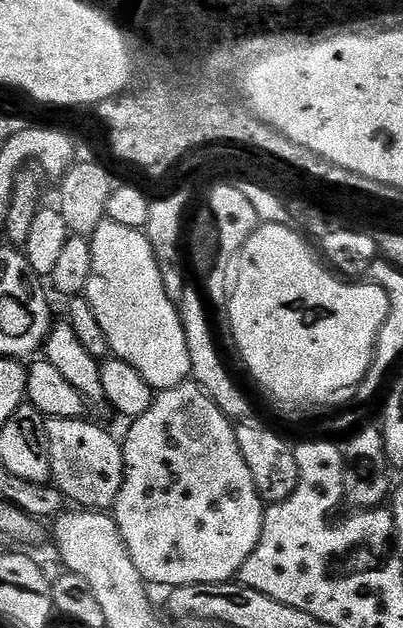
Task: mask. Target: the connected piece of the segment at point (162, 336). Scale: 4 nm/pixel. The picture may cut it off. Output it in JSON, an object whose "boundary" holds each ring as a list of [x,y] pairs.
{"boundary":[[[104,221],[90,241],[93,269],[85,298],[90,301],[93,313],[97,313],[110,354],[133,365],[153,389],[178,387],[188,382],[191,362],[183,316],[166,296],[159,262],[144,232],[138,227]]]}

